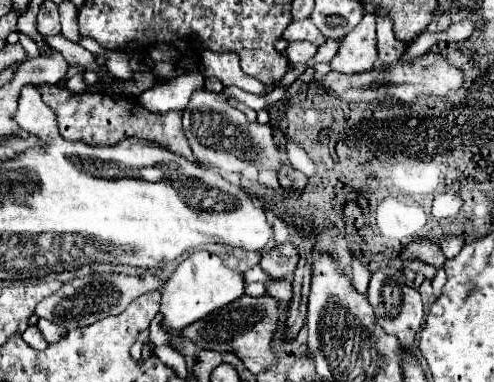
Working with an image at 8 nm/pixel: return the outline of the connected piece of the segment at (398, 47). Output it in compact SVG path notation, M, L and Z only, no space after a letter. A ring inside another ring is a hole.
M378 19L378 63L396 63L406 51L406 45L396 41L392 19Z

